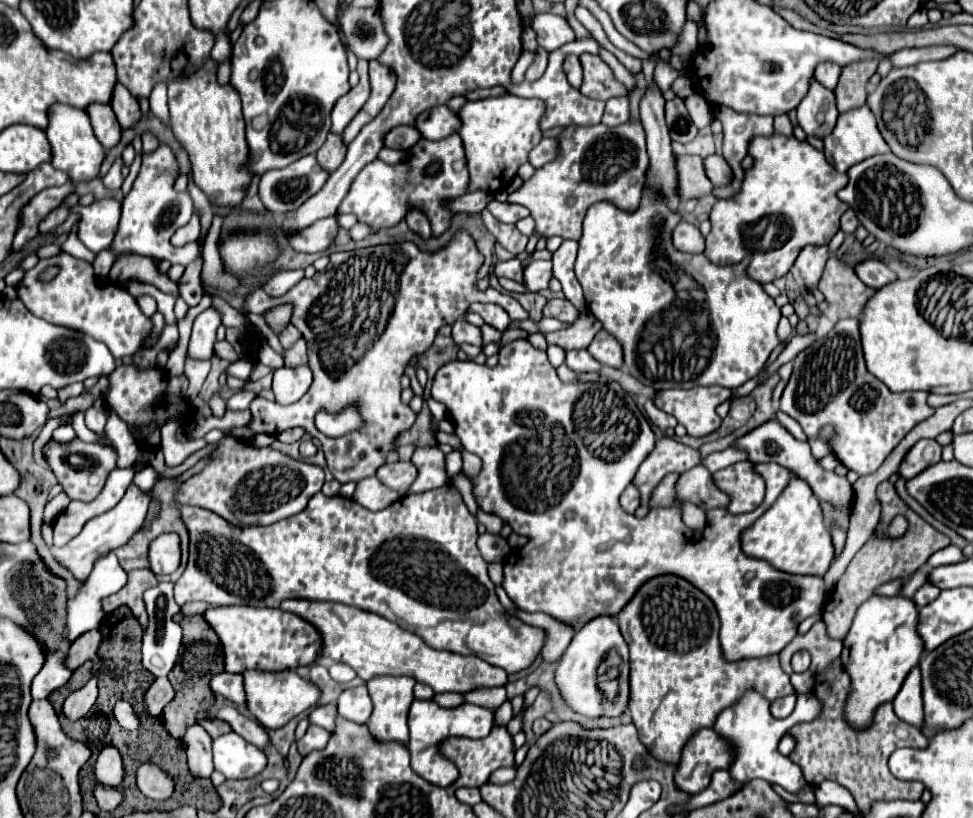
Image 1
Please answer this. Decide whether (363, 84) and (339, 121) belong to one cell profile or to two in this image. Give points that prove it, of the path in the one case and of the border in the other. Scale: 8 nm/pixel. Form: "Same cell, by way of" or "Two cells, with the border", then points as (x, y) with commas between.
Same cell, by way of (352, 101)

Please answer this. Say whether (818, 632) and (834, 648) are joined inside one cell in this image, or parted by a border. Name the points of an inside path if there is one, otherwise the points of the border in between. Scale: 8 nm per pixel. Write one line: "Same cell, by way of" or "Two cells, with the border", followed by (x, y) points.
Same cell, by way of (824, 643)

